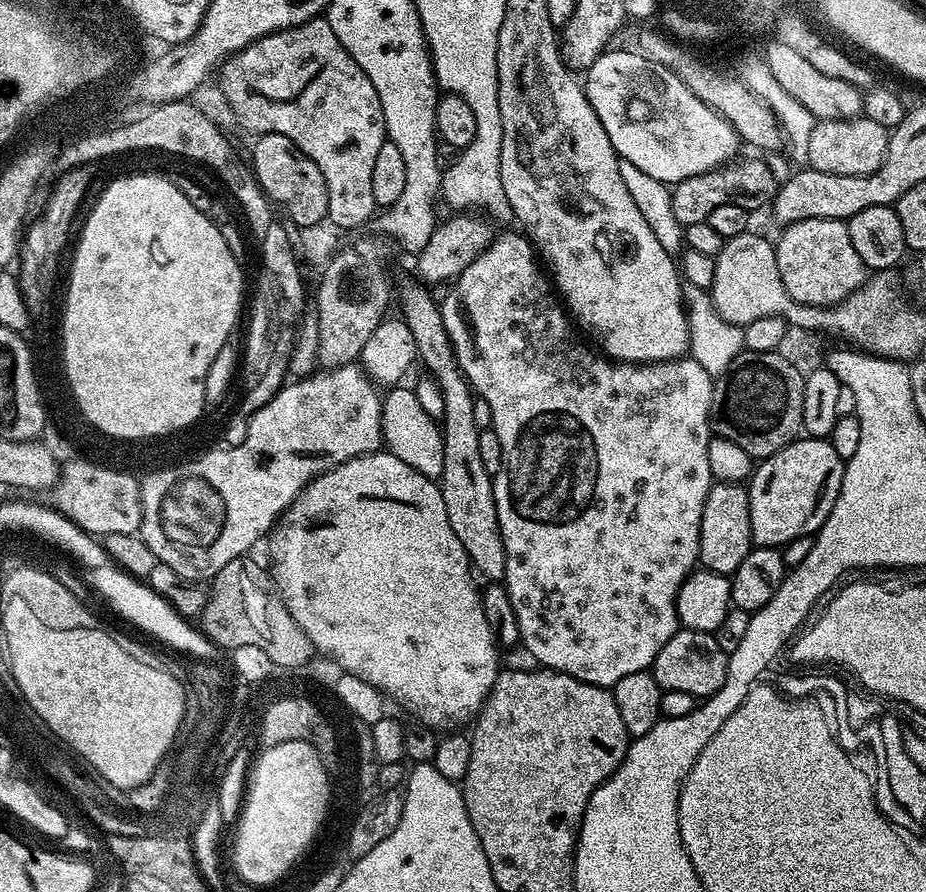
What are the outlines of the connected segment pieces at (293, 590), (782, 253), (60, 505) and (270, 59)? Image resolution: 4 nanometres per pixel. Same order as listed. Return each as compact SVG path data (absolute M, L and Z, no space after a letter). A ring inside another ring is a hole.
M377 450L374 452L367 452L365 456L355 456L346 462L342 462L338 466L329 468L328 471L323 472L320 476L315 476L308 485L301 490L294 498L294 502L286 509L283 516L276 521L274 531L271 533L270 541L272 540L272 556L276 559L276 584L280 587L279 599L288 607L290 614L294 618L294 622L298 622L298 626L306 634L306 638L310 638L310 642L316 648L317 653L323 654L329 661L337 664L337 666L347 665L348 674L354 675L361 680L362 683L368 683L370 686L383 693L385 697L396 699L399 707L406 713L413 712L412 716L421 724L429 726L433 730L456 730L459 724L464 724L473 719L484 706L484 699L490 694L490 690L494 686L496 677L498 675L498 643L493 636L489 623L486 622L486 617L483 614L483 602L481 600L481 589L476 589L476 584L472 581L474 577L474 569L468 562L468 555L462 546L462 542L458 542L458 534L454 534L454 530L450 530L450 518L446 514L446 502L442 502L442 494L440 493L439 483L435 479L426 477L420 474L418 470L414 470L414 466L408 466L406 462L395 456L392 452L387 450Z
M806 218L783 229L780 241L775 241L774 267L782 274L782 282L800 304L830 308L840 304L850 294L863 288L866 269L854 242L850 242L850 230L843 220L830 218Z
M68 460L63 461L60 476L57 477L55 483L50 488L50 494L52 494L52 500L50 500L51 507L55 508L66 518L72 520L81 528L84 532L91 533L96 538L103 538L110 534L136 534L140 531L140 523L142 522L142 502L140 501L140 480L131 471L120 471L119 468L113 466L107 466L103 468L100 464L91 464L88 460Z
M327 18L307 20L295 28L263 36L223 61L219 72L218 85L240 124L244 123L252 134L286 134L286 138L290 138L294 146L322 170L328 191L328 220L336 228L356 228L371 218L372 211L377 211L378 206L374 202L370 178L374 178L374 161L386 138L382 102L378 90L374 90L374 82L366 78L362 66L358 66L346 46L338 42L338 34L330 30Z

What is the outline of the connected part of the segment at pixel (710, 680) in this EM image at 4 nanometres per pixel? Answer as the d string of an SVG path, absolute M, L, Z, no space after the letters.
M681 627L668 639L666 646L658 650L650 671L660 689L665 692L683 690L691 696L707 698L713 696L726 682L728 653L718 646L713 633Z

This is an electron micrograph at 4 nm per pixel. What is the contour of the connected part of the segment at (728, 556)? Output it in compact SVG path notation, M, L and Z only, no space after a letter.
M713 483L706 498L706 506L702 510L699 563L707 571L731 577L738 570L738 566L742 566L742 558L746 558L746 554L750 554L753 547L747 487L743 483Z

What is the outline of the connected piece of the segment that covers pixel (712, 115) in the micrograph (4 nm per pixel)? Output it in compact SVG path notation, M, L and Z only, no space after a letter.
M605 50L586 69L586 76L588 81L585 79L582 87L588 95L590 106L594 106L594 114L598 114L616 155L621 160L634 162L634 166L638 166L638 170L643 170L645 174L650 174L650 178L658 178L662 183L674 186L680 180L729 163L739 153L736 151L742 148L742 141L730 122L713 108L706 106L706 102L698 99L673 72L666 70L666 66L651 64L646 58L638 58L638 54Z

